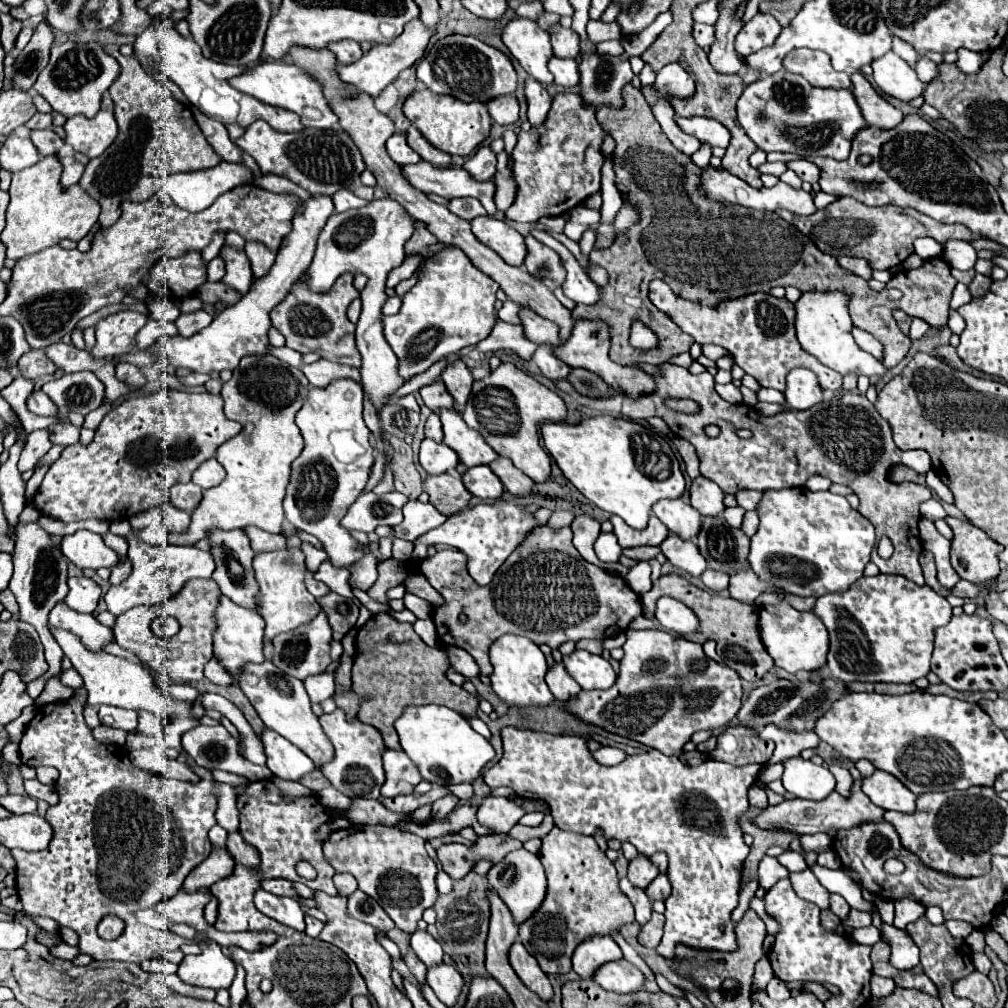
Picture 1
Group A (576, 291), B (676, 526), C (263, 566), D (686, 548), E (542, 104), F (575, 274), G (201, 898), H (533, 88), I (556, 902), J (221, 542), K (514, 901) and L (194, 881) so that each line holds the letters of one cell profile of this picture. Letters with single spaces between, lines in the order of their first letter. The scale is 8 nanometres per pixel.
A F
B
C
D
E H
G
I
J
K
L

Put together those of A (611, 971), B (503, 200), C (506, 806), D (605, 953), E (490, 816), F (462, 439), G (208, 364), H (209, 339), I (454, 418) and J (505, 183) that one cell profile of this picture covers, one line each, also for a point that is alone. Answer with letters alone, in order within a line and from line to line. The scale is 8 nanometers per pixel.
A
B J
C E
D
F I
G H

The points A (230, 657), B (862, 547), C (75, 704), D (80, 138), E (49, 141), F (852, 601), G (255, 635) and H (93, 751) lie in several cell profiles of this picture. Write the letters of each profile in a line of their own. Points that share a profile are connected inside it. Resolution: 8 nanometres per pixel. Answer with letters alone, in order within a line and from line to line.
A G
B
C H
D
E
F

